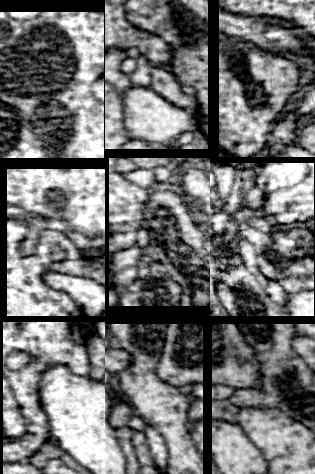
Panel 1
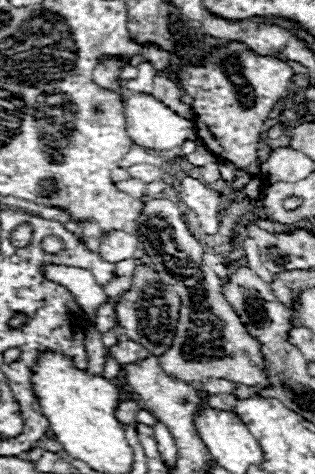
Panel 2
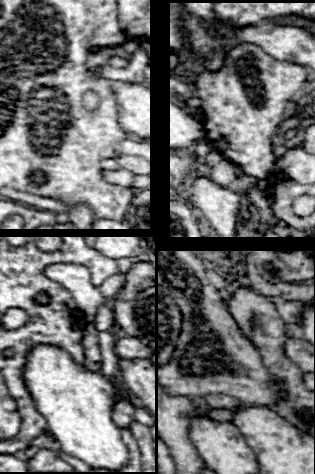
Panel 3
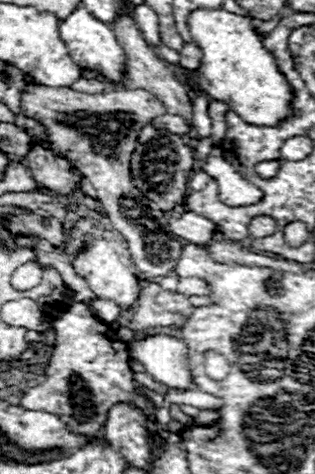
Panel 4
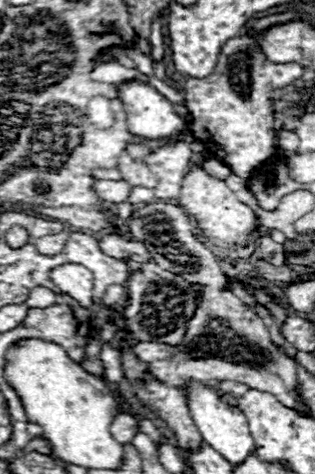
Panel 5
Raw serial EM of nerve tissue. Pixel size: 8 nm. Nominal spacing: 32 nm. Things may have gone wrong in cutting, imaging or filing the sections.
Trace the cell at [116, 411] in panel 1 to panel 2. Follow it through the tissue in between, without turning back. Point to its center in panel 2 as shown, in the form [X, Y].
[126, 414]

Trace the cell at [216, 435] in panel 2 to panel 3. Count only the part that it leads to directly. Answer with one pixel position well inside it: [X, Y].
[223, 448]

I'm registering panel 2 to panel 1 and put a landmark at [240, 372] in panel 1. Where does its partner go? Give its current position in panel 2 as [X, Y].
[238, 364]

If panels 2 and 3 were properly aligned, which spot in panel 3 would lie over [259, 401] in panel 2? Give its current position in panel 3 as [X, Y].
[257, 414]

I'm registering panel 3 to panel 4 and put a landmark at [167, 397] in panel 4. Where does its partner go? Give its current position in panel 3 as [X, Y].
[138, 72]

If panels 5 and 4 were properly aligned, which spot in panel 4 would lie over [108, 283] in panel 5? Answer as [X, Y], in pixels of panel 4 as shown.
[203, 191]

